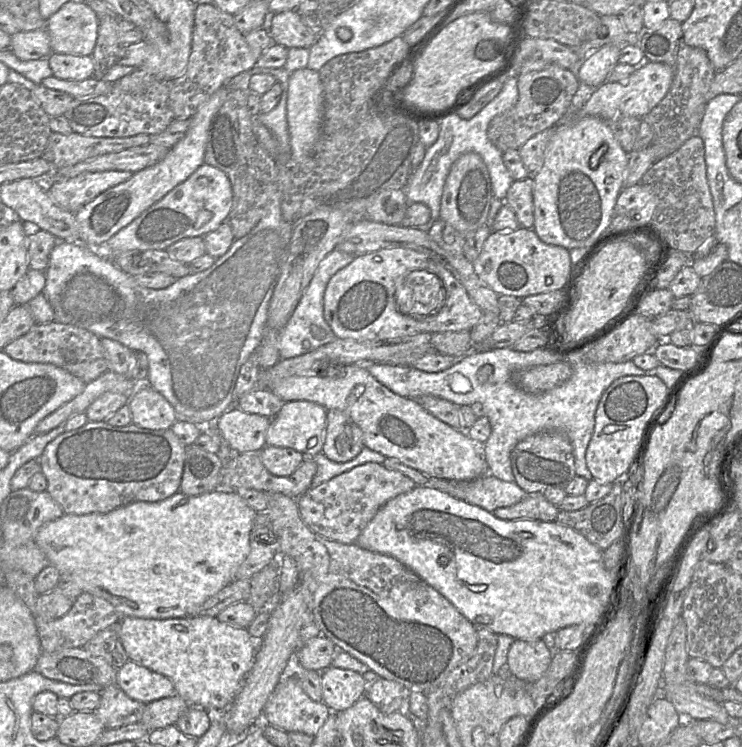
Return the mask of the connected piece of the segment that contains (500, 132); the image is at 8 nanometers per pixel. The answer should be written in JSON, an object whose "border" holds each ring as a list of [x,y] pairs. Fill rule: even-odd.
{"border":[[[558,65],[520,74],[518,77],[518,101],[510,109],[496,115],[489,123],[487,134],[491,142],[502,152],[518,149],[534,135],[555,126],[572,106],[580,80],[574,70]]]}

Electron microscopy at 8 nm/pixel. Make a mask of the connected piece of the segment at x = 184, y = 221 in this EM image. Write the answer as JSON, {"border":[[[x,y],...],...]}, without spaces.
{"border":[[[203,163],[187,180],[146,209],[129,225],[116,233],[101,249],[112,259],[117,252],[128,250],[166,250],[187,237],[203,237],[227,221],[233,206],[233,189],[228,175],[221,169]]]}

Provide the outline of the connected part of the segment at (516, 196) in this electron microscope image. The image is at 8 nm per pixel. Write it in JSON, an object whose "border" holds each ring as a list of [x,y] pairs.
{"border":[[[532,176],[515,180],[504,200],[504,203],[514,211],[520,226],[524,228],[533,228],[534,225],[533,187]]]}

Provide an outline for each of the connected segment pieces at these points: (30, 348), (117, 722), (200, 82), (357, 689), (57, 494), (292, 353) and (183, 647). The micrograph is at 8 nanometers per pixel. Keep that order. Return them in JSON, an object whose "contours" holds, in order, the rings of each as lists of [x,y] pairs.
{"contours":[[[[57,322],[36,324],[26,334],[2,349],[12,359],[26,363],[47,363],[60,367],[88,384],[109,370],[101,339],[92,332]]],[[[116,685],[104,688],[100,693],[100,704],[94,711],[105,729],[114,729],[142,719],[146,704],[131,699]]],[[[214,4],[197,5],[188,66],[181,76],[167,82],[170,108],[176,120],[191,118],[227,81],[253,69],[261,54],[249,47],[245,36],[235,26],[233,15],[222,12]]],[[[329,666],[320,674],[323,702],[332,712],[342,712],[366,696],[368,683],[355,671]]],[[[89,421],[84,426],[64,432],[51,441],[45,447],[39,462],[41,471],[47,479],[47,491],[65,514],[108,513],[132,502],[156,502],[178,492],[183,473],[185,447],[171,428],[149,430],[134,423],[118,427],[106,421]]],[[[334,249],[320,262],[296,309],[280,332],[278,351],[281,359],[289,359],[311,352],[337,338],[324,318],[324,294],[332,276],[340,269],[349,265],[356,256],[359,255]]],[[[210,616],[169,619],[122,617],[119,637],[129,660],[166,676],[172,681],[175,694],[189,705],[205,710],[228,708],[251,670],[257,650],[257,642],[246,628],[234,627]]]]}

